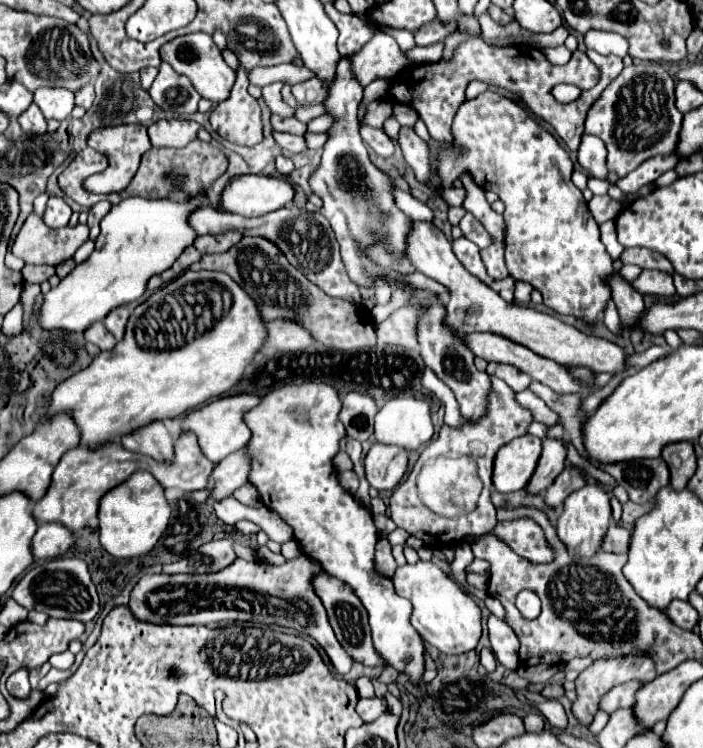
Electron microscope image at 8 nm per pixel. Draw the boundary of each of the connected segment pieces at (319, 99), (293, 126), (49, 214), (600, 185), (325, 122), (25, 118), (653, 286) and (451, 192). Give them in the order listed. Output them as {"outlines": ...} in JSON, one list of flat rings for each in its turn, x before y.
{"outlines":[[[310,78,302,84,294,84,292,94,300,106,316,106,316,104,322,104,326,100,328,86,320,78]],[[272,114,270,122,276,132,290,132,290,134,298,134,298,136,306,134,306,124,298,122,296,118,282,118,278,114]],[[50,198,48,208,44,212,44,224,50,228,62,228,70,220,70,206,62,198]],[[590,178,588,180,588,188,596,194,596,196,604,196,608,194,608,188,610,188,610,180,596,180,596,178]],[[324,114,319,116,308,123,308,132,322,133,329,130,334,121,331,116]],[[32,104,24,114,20,114,18,118,20,126,30,132,30,134,44,134,46,132,46,120,44,114,40,112,40,108,36,108,36,104]],[[642,270,642,274,632,282,632,286,640,294,654,294,654,296,672,296,676,292,672,276,656,270]],[[436,188,448,206,460,206,466,198,464,188]]]}

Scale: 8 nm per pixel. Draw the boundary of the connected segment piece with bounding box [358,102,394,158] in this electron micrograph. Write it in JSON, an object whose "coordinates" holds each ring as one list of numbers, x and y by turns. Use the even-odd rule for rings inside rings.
{"coordinates":[[360,102,360,120,362,120,362,124,360,124,360,136,362,136,362,140,378,154,378,156,382,156,382,158,390,158,394,152,392,152,392,140,388,138,388,134,386,134,386,130,384,128,372,128,372,126,368,126,368,124,364,124,364,116,366,116,366,104,364,102]]}

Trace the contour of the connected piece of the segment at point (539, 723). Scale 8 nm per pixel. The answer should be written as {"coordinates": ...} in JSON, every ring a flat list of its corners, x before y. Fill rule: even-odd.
{"coordinates":[[530,712,526,718,524,718,524,726,528,732,542,732,544,730,544,718]]}

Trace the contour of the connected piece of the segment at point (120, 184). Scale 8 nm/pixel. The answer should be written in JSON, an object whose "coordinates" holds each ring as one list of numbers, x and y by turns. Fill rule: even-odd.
{"coordinates":[[126,124,126,126,108,126,108,128,98,128,90,134,88,138,88,146,92,146,94,150,102,152,108,158,108,168,100,174,92,174,86,180,86,190,92,194,112,194,112,192,120,192,124,190,130,180,134,178,138,164,140,164,140,156,144,152,150,150,150,140,146,134,146,126,142,124]]}

